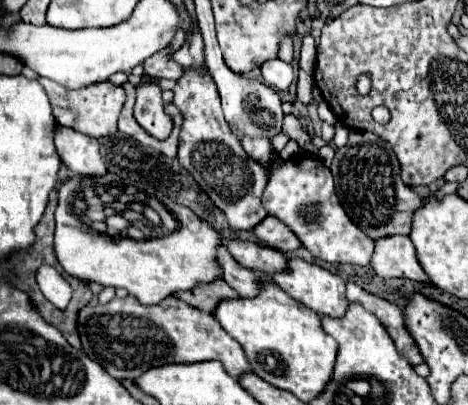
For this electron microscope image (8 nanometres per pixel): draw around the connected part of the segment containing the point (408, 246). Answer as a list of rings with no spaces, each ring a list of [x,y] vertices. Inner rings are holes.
[[[388,236],[378,240],[370,266],[382,278],[410,278],[418,282],[430,282],[418,264],[414,244],[408,236]]]

